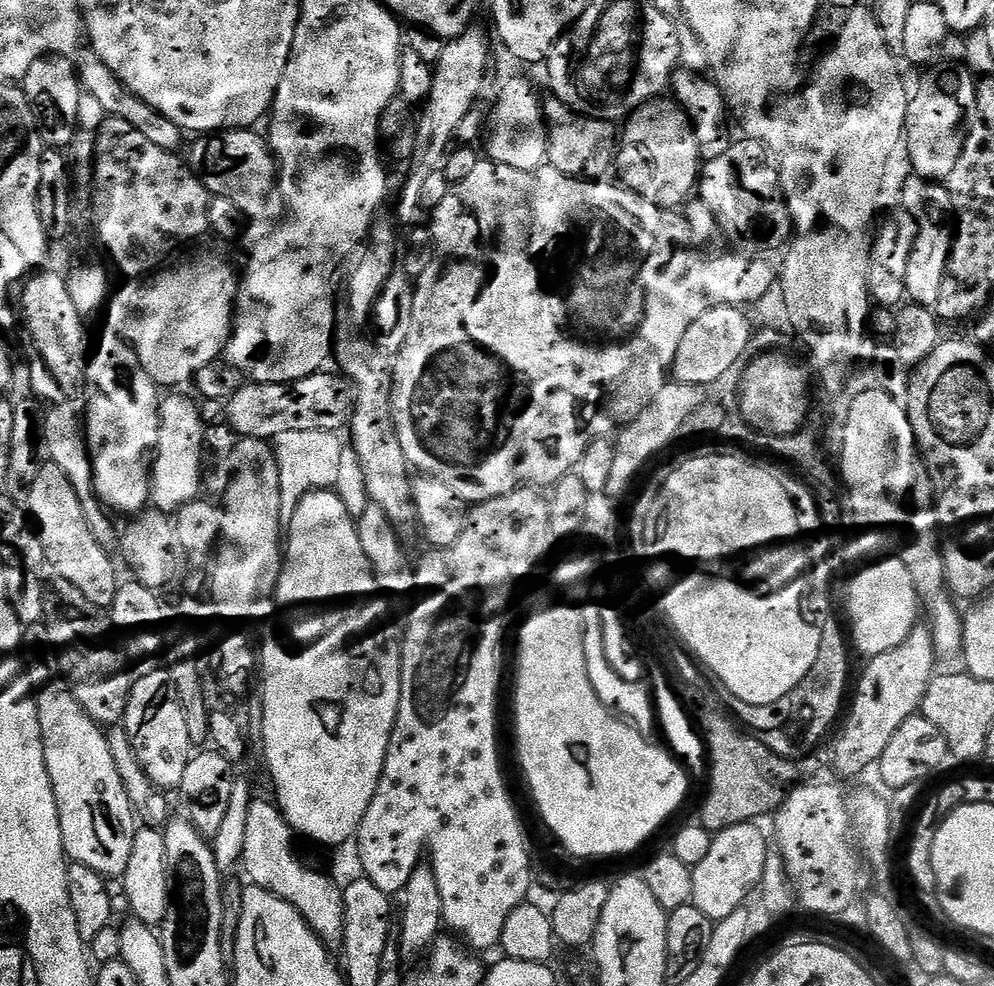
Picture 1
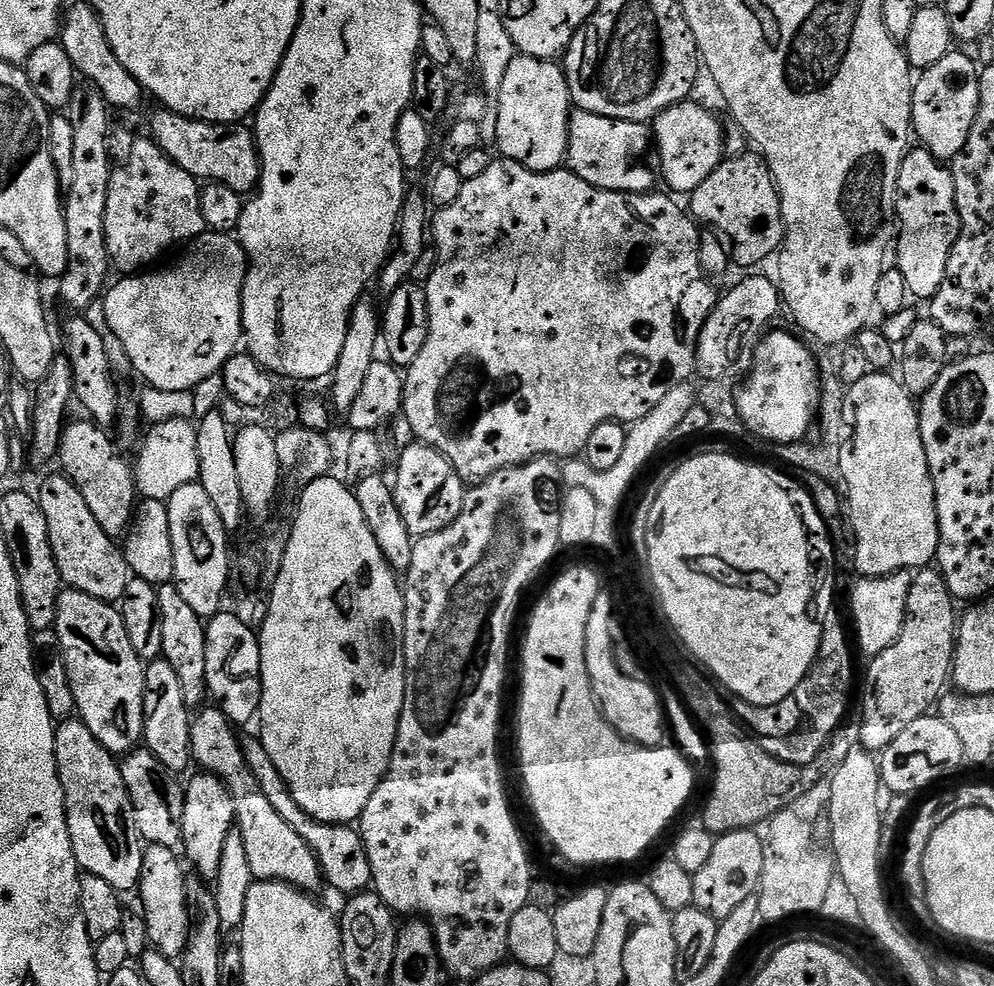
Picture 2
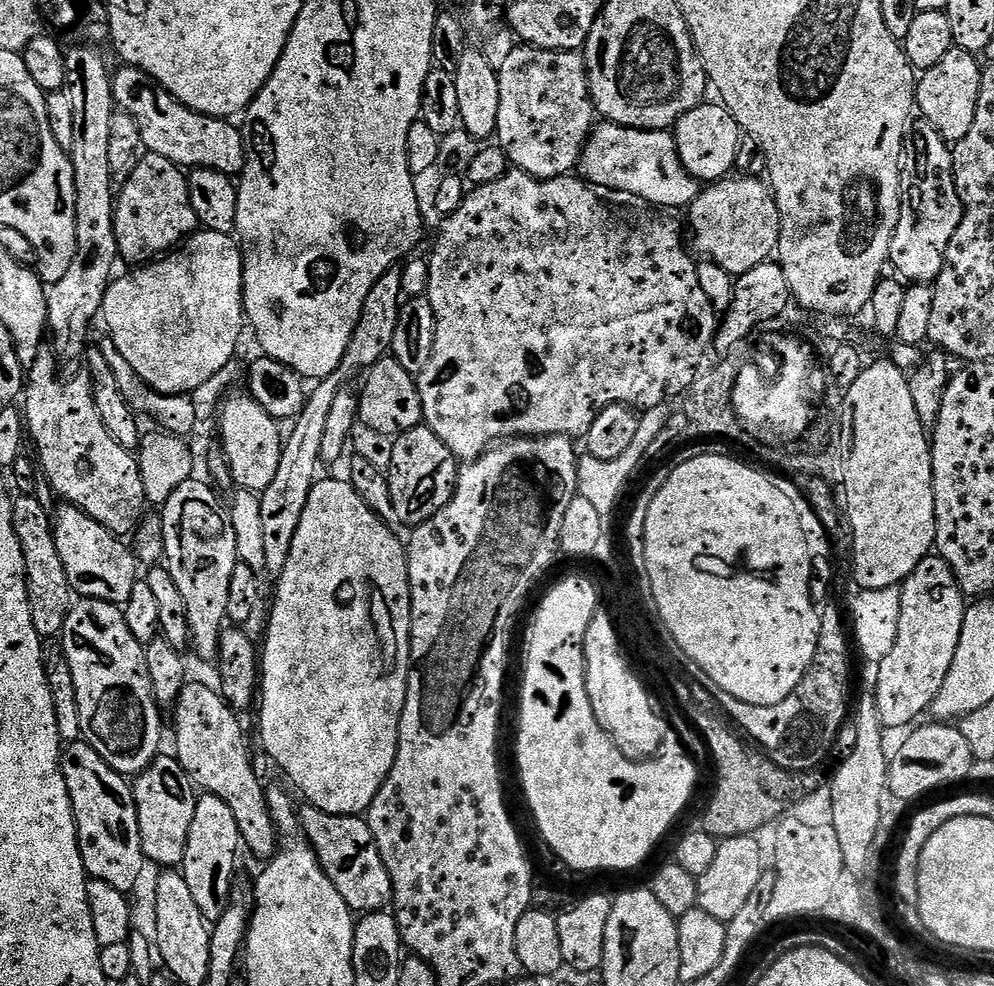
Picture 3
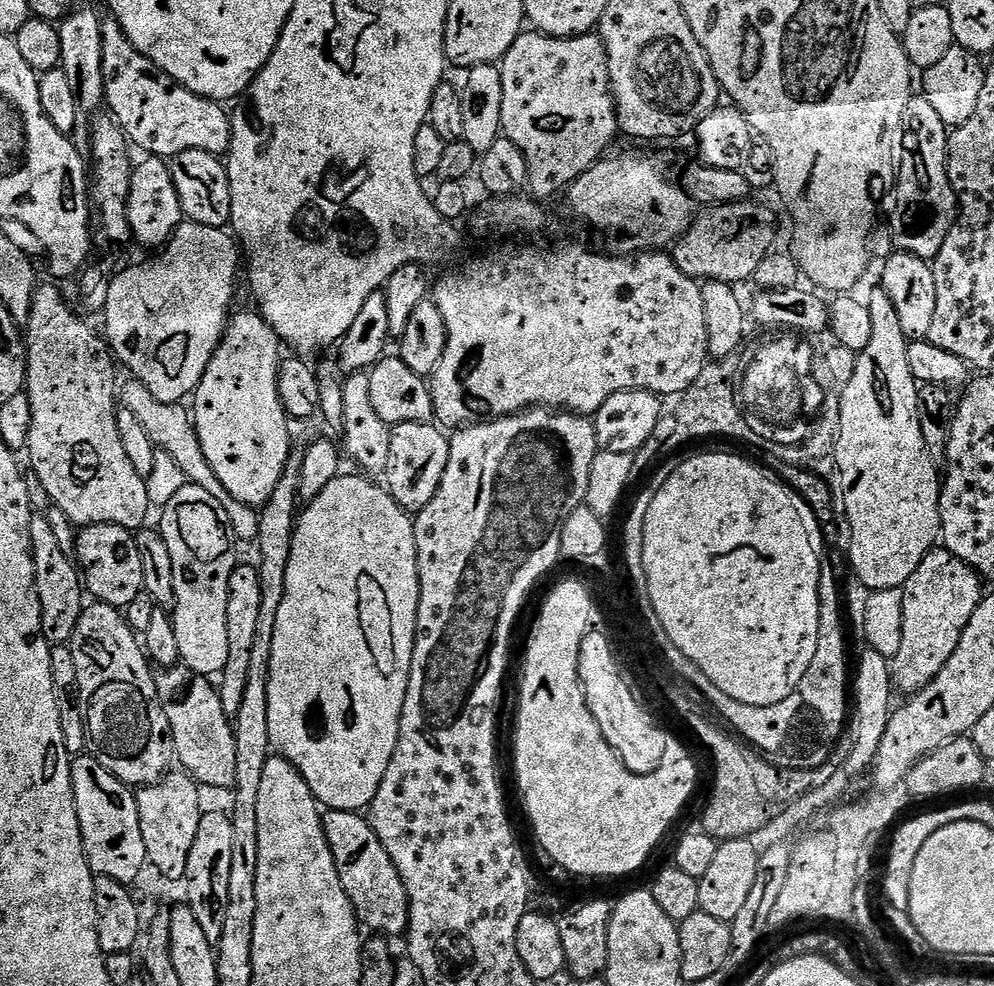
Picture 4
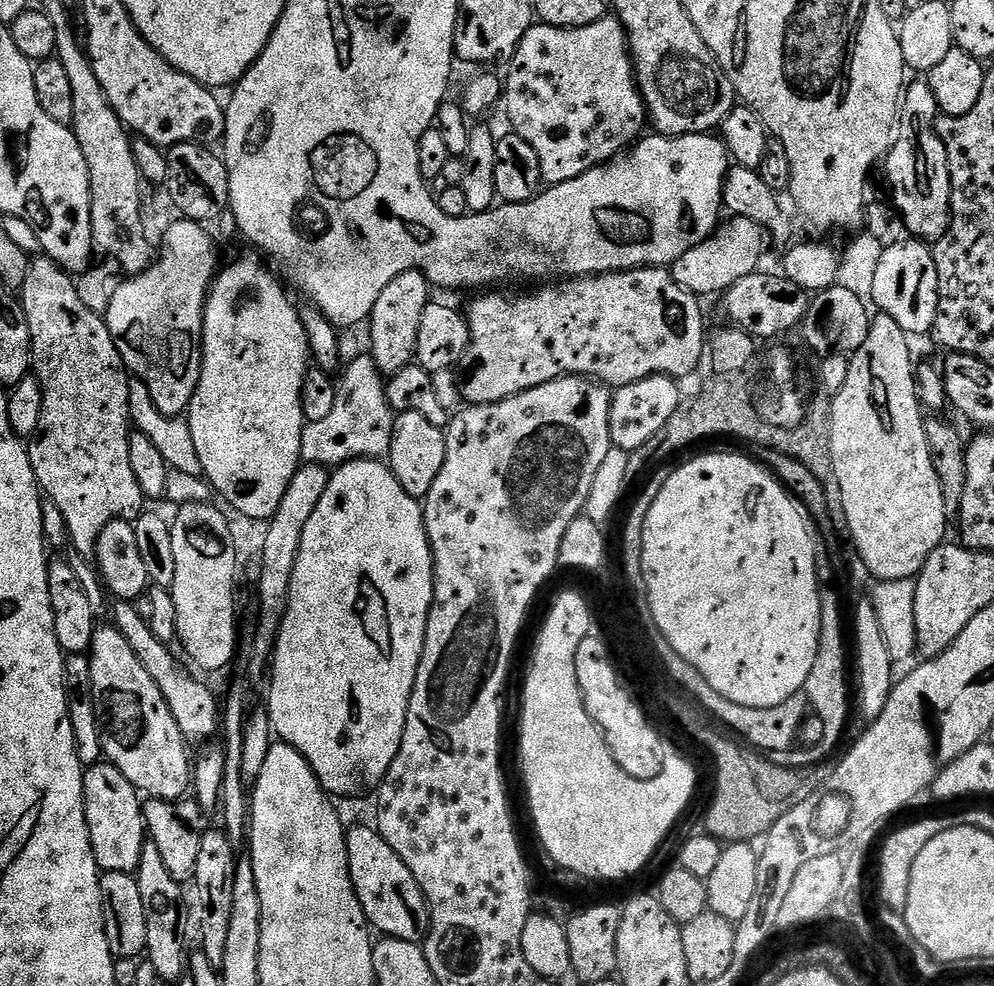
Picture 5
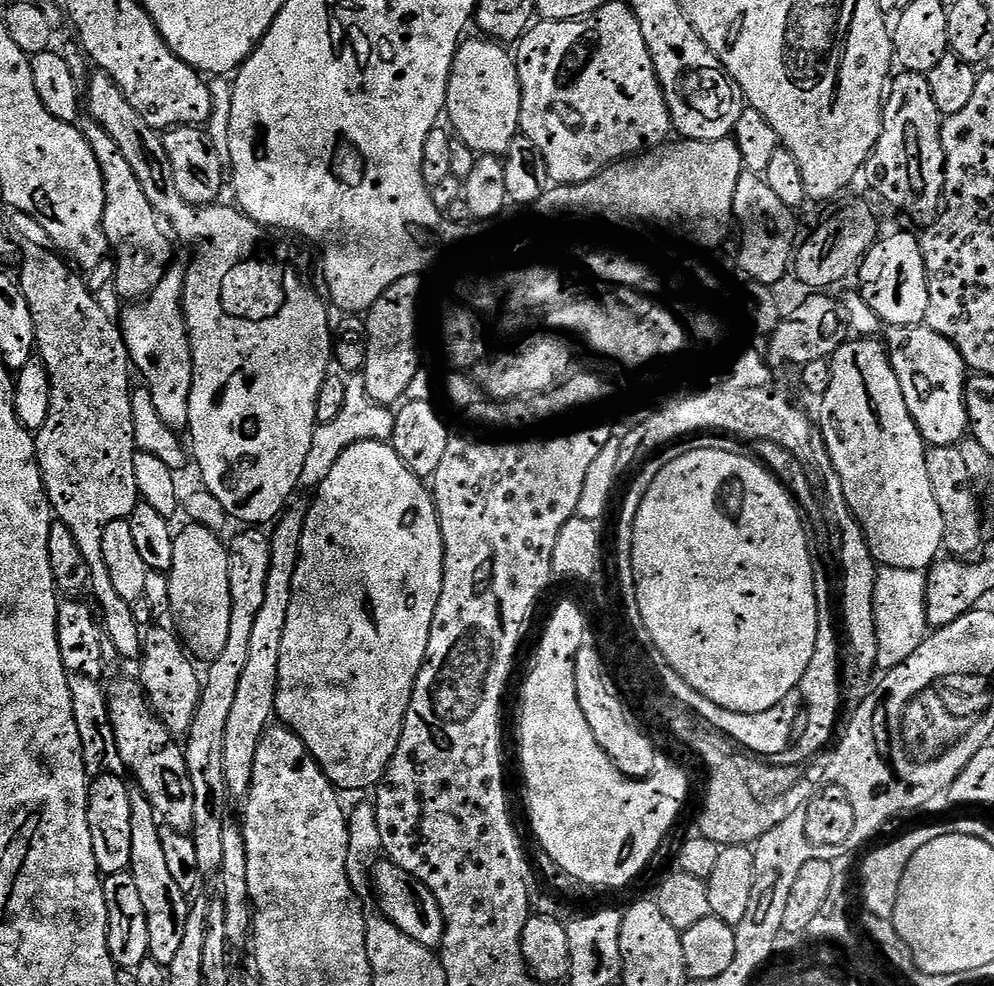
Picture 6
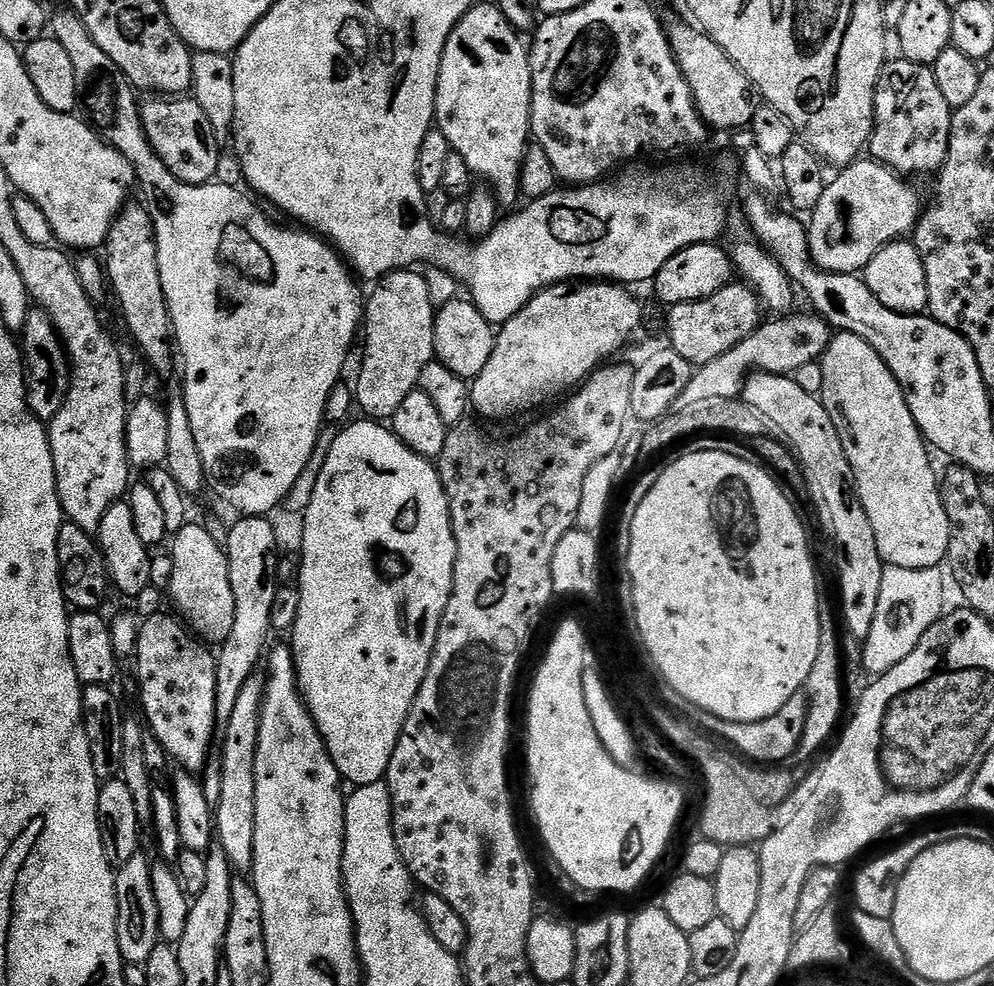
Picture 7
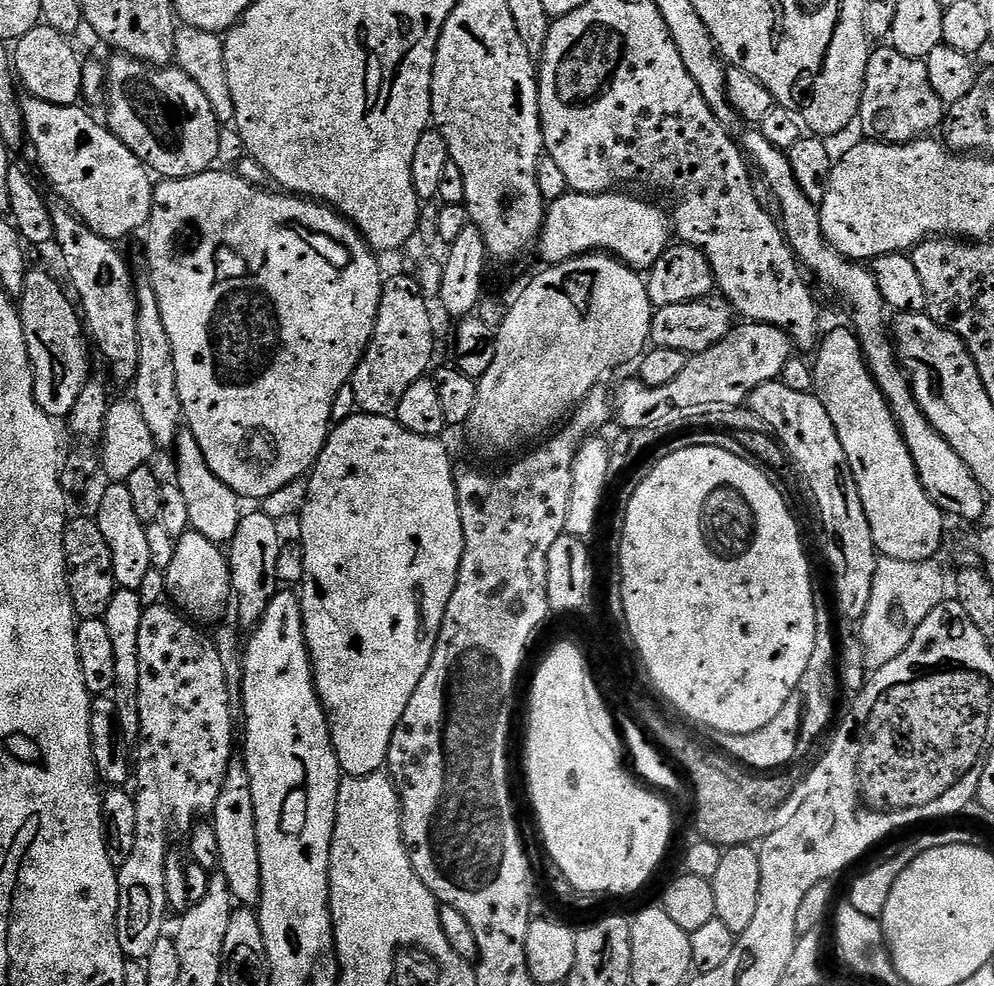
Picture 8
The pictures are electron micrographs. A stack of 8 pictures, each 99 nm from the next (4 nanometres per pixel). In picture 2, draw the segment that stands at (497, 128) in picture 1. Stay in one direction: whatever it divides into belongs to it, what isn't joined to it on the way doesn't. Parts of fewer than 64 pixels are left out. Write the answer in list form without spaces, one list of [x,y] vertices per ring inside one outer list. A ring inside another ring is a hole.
[[[517,54],[507,67],[501,94],[498,96],[498,130],[495,147],[506,160],[518,162],[531,172],[554,172],[565,163],[568,154],[568,119],[574,115],[572,95],[557,61],[539,60]]]

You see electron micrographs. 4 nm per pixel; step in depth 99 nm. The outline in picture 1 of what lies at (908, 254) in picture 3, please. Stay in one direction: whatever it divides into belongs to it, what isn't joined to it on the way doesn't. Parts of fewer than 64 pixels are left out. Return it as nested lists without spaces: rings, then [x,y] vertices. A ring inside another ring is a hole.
[[[915,174],[909,175],[900,196],[904,199],[903,211],[916,220],[918,234],[910,254],[910,266],[906,266],[906,296],[911,303],[932,308],[938,302],[942,290],[942,278],[946,274],[948,255],[952,253],[954,235],[954,213],[952,199],[947,187],[934,180],[924,180]]]

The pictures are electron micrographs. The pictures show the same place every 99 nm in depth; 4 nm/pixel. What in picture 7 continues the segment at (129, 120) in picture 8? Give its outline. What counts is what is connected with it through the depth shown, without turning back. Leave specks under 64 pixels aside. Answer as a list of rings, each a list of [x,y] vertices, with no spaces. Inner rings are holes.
[[[152,94],[139,105],[144,139],[162,162],[183,184],[206,184],[217,179],[221,141],[216,139],[202,106],[188,94]]]

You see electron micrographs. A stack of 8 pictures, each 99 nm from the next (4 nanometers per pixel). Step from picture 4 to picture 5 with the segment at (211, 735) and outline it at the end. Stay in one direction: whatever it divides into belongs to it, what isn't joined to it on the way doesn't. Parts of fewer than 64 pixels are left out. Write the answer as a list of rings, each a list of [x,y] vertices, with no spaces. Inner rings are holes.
[[[117,601],[114,604],[113,623],[117,630],[125,636],[130,648],[134,650],[138,660],[142,662],[150,678],[159,686],[165,700],[169,704],[171,714],[174,716],[181,733],[187,743],[191,745],[207,743],[208,739],[220,726],[220,702],[213,692],[200,681],[189,674],[178,664],[169,651],[170,648],[157,640],[152,634],[147,619],[138,614],[131,601]]]

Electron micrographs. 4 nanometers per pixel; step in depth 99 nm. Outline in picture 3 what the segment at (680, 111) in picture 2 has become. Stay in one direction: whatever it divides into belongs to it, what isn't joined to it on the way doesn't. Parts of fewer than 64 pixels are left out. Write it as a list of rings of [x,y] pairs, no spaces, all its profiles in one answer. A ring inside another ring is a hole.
[[[705,102],[690,110],[674,125],[678,154],[690,174],[701,182],[723,180],[736,167],[736,155],[742,139],[740,123],[723,103]]]

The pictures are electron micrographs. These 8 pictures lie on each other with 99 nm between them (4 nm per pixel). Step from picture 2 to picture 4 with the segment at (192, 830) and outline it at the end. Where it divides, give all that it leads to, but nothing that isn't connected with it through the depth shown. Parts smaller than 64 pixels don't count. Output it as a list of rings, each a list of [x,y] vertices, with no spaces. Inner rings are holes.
[[[205,811],[198,826],[198,834],[194,840],[193,849],[190,850],[187,884],[190,905],[206,932],[206,938],[214,946],[219,945],[222,938],[222,926],[226,922],[226,906],[230,906],[230,861],[234,859],[234,826],[232,816],[224,812]]]

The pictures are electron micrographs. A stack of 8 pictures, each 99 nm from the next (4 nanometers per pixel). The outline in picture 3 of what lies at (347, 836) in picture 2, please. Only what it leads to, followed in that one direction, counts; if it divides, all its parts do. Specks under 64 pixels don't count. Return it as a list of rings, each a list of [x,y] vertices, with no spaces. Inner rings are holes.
[[[307,802],[299,805],[298,815],[300,832],[315,850],[326,878],[334,882],[334,890],[342,894],[342,902],[356,914],[385,911],[392,904],[392,883],[367,819],[363,815],[326,814]]]

